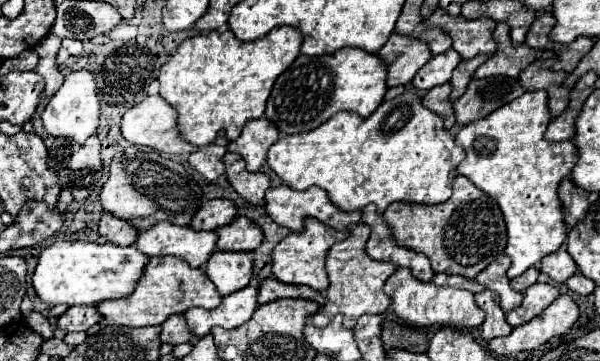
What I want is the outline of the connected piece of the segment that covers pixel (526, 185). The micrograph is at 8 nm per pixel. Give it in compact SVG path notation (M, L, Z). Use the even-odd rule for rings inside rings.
M525 91L523 97L517 97L515 101L499 107L495 113L489 113L487 117L465 125L455 137L455 143L465 149L465 159L459 163L457 175L469 177L477 189L483 189L483 193L495 199L505 217L505 225L507 225L505 255L511 257L511 267L507 269L509 279L525 273L531 265L539 263L545 255L555 253L567 237L561 205L557 199L557 185L565 175L571 173L573 165L577 163L577 149L569 139L559 143L545 141L543 133L549 121L551 117L547 109L547 91Z

